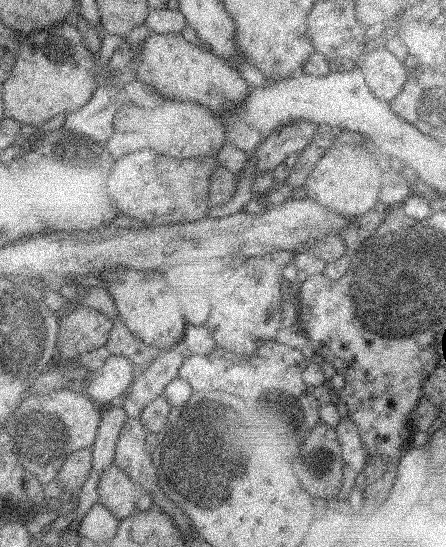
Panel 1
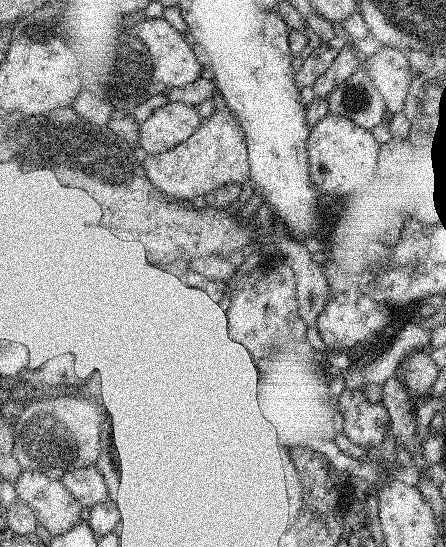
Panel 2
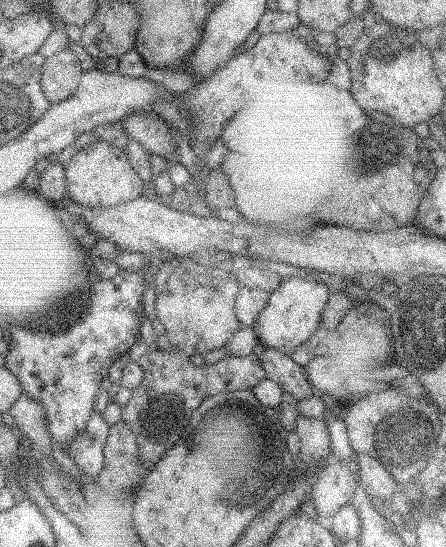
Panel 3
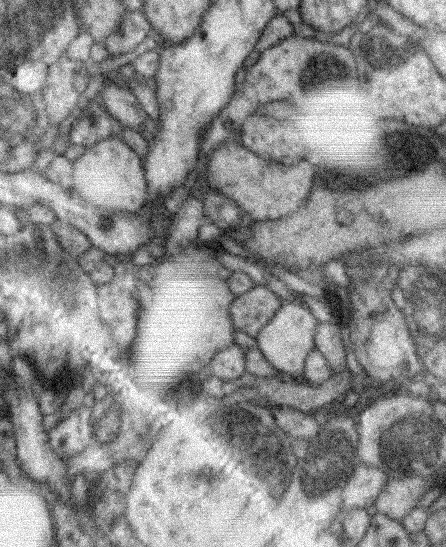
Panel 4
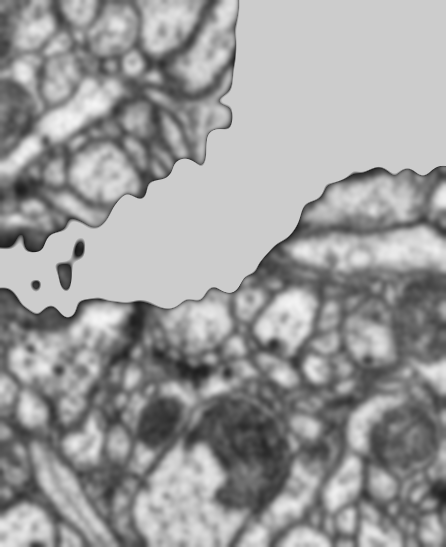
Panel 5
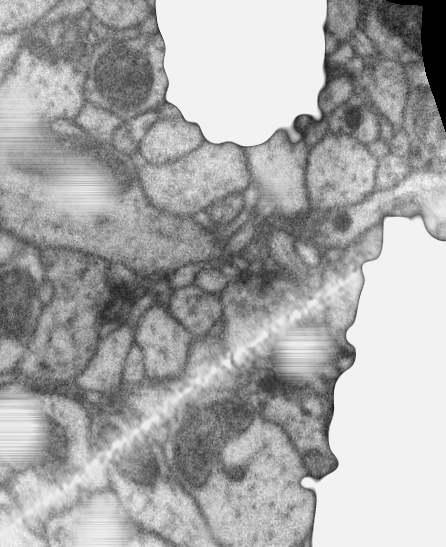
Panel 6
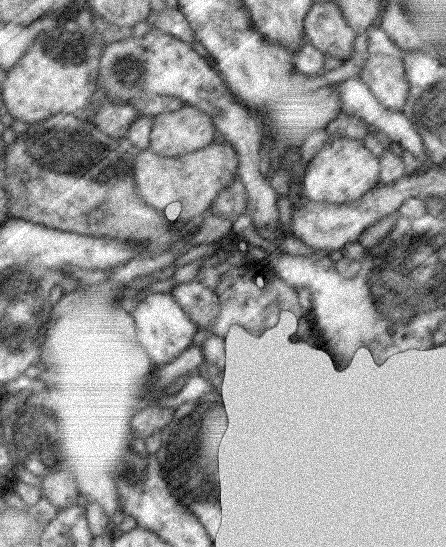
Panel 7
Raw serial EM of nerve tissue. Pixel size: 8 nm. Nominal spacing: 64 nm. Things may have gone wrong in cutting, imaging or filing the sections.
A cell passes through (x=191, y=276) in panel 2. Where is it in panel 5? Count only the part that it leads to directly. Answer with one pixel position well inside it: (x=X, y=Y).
(x=247, y=302)

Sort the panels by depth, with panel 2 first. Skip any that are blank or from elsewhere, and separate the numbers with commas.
2, 6, 4, 7, 5, 3, 1

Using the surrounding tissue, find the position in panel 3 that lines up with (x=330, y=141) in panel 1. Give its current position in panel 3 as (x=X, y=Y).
(x=115, y=141)

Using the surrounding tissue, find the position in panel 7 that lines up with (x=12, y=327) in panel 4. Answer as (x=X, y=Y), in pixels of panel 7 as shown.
(x=426, y=334)

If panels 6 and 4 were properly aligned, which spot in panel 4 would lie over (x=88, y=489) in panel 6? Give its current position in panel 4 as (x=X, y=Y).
(x=369, y=504)

